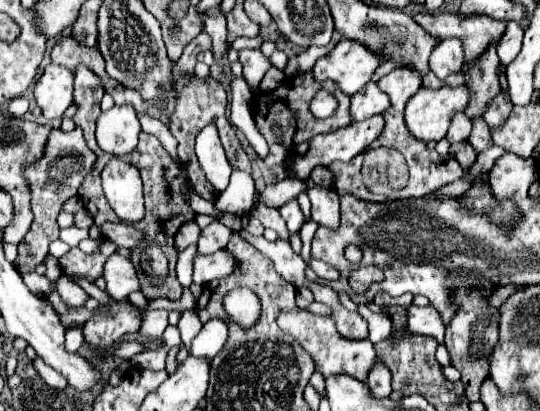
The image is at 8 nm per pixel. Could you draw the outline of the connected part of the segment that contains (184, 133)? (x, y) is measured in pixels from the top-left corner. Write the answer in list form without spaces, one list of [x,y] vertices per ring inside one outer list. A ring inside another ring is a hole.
[[[183,76],[183,78],[179,80],[179,86],[177,86],[177,88],[179,88],[177,108],[175,108],[173,116],[171,116],[169,130],[171,130],[171,134],[173,134],[173,136],[177,138],[177,142],[179,142],[179,158],[181,158],[181,162],[183,162],[185,168],[187,168],[187,174],[189,174],[189,178],[191,178],[193,188],[195,188],[197,194],[203,196],[205,200],[217,202],[219,192],[207,182],[205,172],[203,172],[203,168],[201,168],[201,164],[199,164],[199,160],[197,160],[197,156],[195,156],[195,150],[193,150],[195,136],[197,136],[207,124],[215,124],[217,130],[219,130],[221,142],[223,142],[223,146],[225,146],[227,158],[229,158],[229,162],[233,164],[233,168],[235,168],[235,170],[245,170],[245,172],[251,174],[251,160],[247,158],[247,154],[241,150],[239,144],[233,144],[233,140],[235,140],[237,136],[235,136],[235,130],[233,130],[233,126],[229,124],[229,120],[225,118],[227,94],[225,94],[225,90],[223,90],[223,86],[221,86],[219,82],[215,82],[213,78],[209,78],[207,82],[197,82],[195,76],[191,76],[191,78]],[[219,110],[221,110],[221,112],[219,112]],[[227,134],[229,134],[229,136],[227,136]]]

